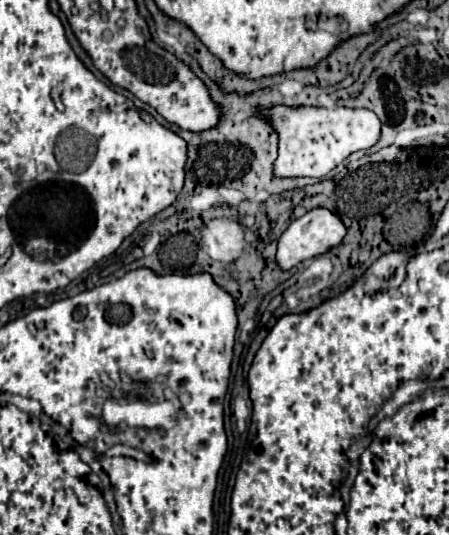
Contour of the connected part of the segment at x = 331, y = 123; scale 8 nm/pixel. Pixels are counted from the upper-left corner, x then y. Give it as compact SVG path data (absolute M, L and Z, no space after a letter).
M276 106L266 112L280 134L278 157L274 162L276 178L324 178L352 152L368 150L380 140L380 118L364 108L288 108Z

